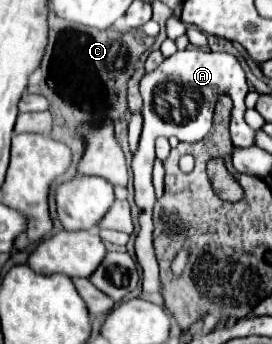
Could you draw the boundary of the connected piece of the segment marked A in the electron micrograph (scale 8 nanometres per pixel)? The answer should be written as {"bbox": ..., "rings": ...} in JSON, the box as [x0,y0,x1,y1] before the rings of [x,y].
{"bbox":[132,49,255,293],"rings":[[[184,49],[168,59],[164,59],[152,73],[146,73],[140,79],[140,93],[144,99],[144,129],[140,137],[138,151],[132,159],[134,171],[134,203],[140,211],[140,231],[136,235],[134,247],[138,265],[142,269],[142,287],[146,293],[160,293],[160,275],[158,275],[158,261],[154,257],[152,247],[152,207],[156,203],[154,187],[152,187],[152,161],[154,161],[154,139],[156,135],[164,137],[178,137],[178,141],[200,141],[206,131],[212,127],[212,113],[214,105],[220,95],[232,97],[232,142],[236,147],[248,148],[255,145],[255,133],[244,121],[244,97],[248,93],[248,83],[244,69],[240,67],[238,59],[230,53],[214,53],[202,49]]]}

